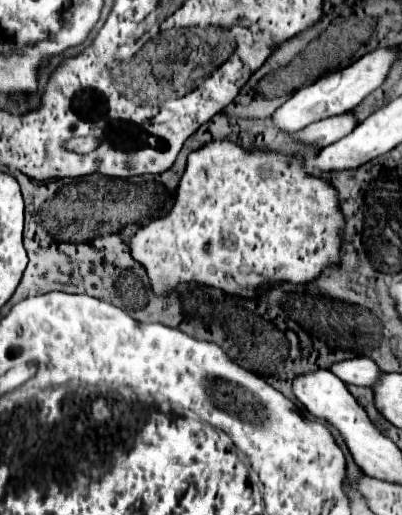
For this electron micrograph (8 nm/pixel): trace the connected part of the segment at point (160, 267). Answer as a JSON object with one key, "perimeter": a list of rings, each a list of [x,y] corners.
{"perimeter":[[[213,141],[209,145],[205,145],[199,151],[193,151],[187,159],[187,169],[181,177],[181,183],[177,187],[177,199],[175,205],[171,209],[171,213],[163,219],[155,219],[151,221],[147,227],[139,229],[133,237],[131,237],[131,253],[133,257],[145,265],[149,279],[151,279],[151,287],[157,291],[157,295],[165,295],[167,291],[171,291],[177,283],[203,283],[203,285],[215,285],[217,289],[223,289],[227,293],[235,293],[235,295],[251,295],[253,289],[265,281],[293,281],[293,283],[309,283],[313,281],[329,263],[337,263],[339,257],[339,245],[341,245],[341,229],[343,229],[343,215],[339,211],[339,203],[337,203],[337,191],[323,179],[315,179],[315,177],[307,177],[301,171],[299,161],[293,161],[289,157],[277,155],[277,153],[259,153],[259,151],[243,151],[239,145],[231,143],[231,141]]]}

